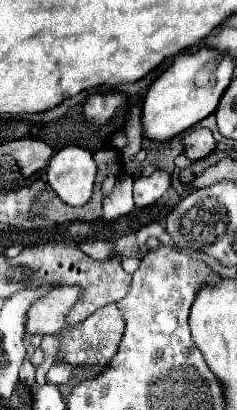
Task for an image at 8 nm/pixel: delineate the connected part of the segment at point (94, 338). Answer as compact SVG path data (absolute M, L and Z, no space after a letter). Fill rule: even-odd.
M115 304L103 306L87 320L65 328L65 332L59 334L61 342L57 358L73 366L83 366L87 364L85 360L89 360L89 352L93 352L93 348L101 348L105 356L109 356L109 352L117 352L121 332L125 330L123 324L125 320L121 320Z

